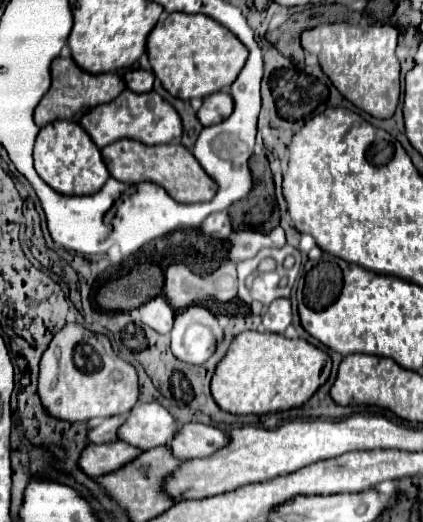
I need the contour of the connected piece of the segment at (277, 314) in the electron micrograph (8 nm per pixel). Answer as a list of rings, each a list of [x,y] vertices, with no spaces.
[[[278,298],[268,306],[268,310],[262,316],[262,326],[266,332],[284,334],[286,326],[292,322],[292,310],[288,298]]]

